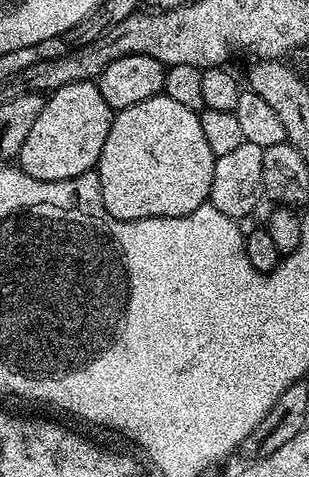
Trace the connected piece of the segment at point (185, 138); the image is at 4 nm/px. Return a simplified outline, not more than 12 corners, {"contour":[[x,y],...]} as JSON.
{"contour":[[164,93],[112,115],[102,204],[123,222],[208,202],[200,115]]}

